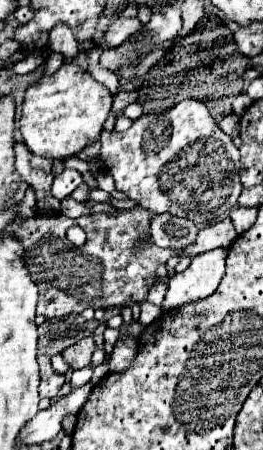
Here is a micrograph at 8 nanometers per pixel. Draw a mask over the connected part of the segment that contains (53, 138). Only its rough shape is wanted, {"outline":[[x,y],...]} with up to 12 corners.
{"outline":[[63,63],[29,85],[19,131],[63,159],[99,139],[109,89]]}

